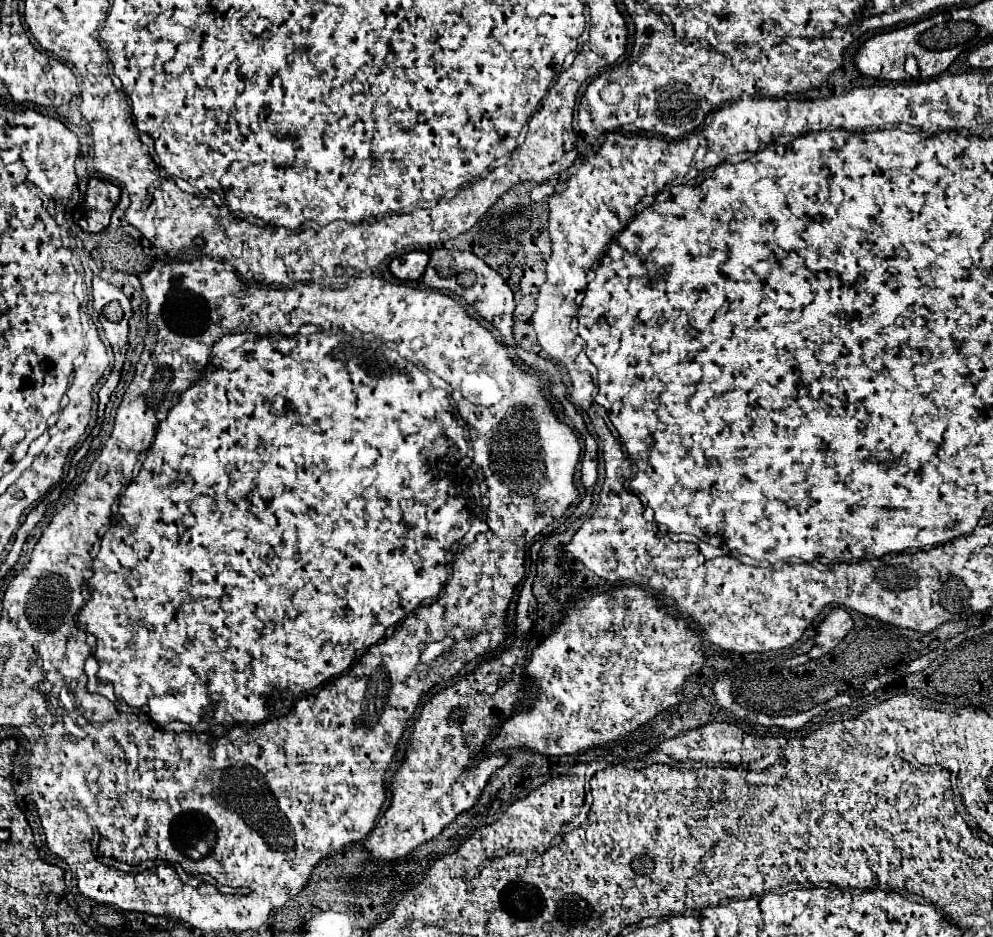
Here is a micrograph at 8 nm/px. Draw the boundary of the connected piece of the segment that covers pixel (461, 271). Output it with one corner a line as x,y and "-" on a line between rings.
434,251
430,255
430,263
426,267
426,273
422,275
422,281
436,291
454,293
462,297
468,305
472,305
482,319
488,323
494,323
496,329
504,335
504,341
512,341
512,311
514,311
514,297
506,281
488,267
482,259
478,259
474,253
466,251

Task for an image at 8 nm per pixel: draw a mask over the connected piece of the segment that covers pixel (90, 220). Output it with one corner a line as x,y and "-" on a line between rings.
92,177
88,181
84,201
82,201
82,211
86,221
80,221
80,227
88,233
100,233
108,227
112,209
120,201
120,187
116,187
110,181

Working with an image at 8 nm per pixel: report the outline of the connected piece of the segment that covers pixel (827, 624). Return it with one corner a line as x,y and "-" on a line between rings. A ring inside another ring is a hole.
836,607
832,609
824,621
818,625
818,635
816,635
816,645
820,645
824,651
832,651
852,629
852,617
848,615
846,609

